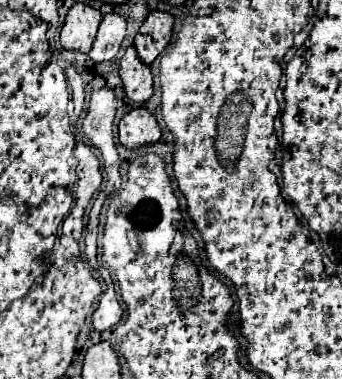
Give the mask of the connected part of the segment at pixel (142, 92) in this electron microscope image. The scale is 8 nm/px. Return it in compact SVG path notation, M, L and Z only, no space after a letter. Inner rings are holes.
M129 46L119 62L119 76L123 80L123 90L129 100L133 102L145 102L153 94L153 74L151 68L139 62L137 52L133 46Z

